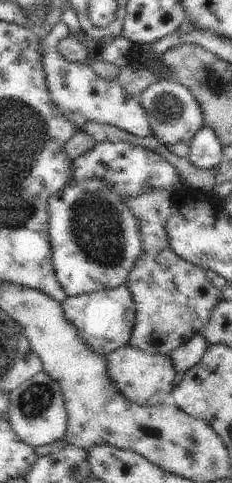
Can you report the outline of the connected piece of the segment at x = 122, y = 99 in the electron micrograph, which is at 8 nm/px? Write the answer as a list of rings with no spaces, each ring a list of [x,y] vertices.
[[[58,22],[39,44],[40,61],[42,61],[44,75],[46,75],[46,87],[50,91],[50,99],[57,112],[66,116],[66,119],[74,125],[76,132],[84,132],[86,123],[94,121],[104,125],[113,125],[142,139],[151,137],[149,116],[144,111],[144,107],[137,98],[126,93],[122,85],[118,85],[117,79],[108,81],[98,77],[91,65],[72,63],[58,53],[58,43],[68,35],[70,34],[66,23]]]

